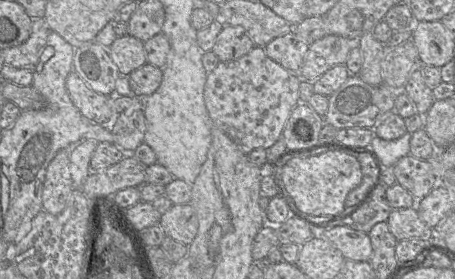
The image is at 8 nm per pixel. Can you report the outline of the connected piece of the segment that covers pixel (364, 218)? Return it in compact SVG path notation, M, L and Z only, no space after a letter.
M380 184L352 216L331 222L330 226L347 226L369 233L374 225L387 221L392 208L386 198L386 188L385 185Z

